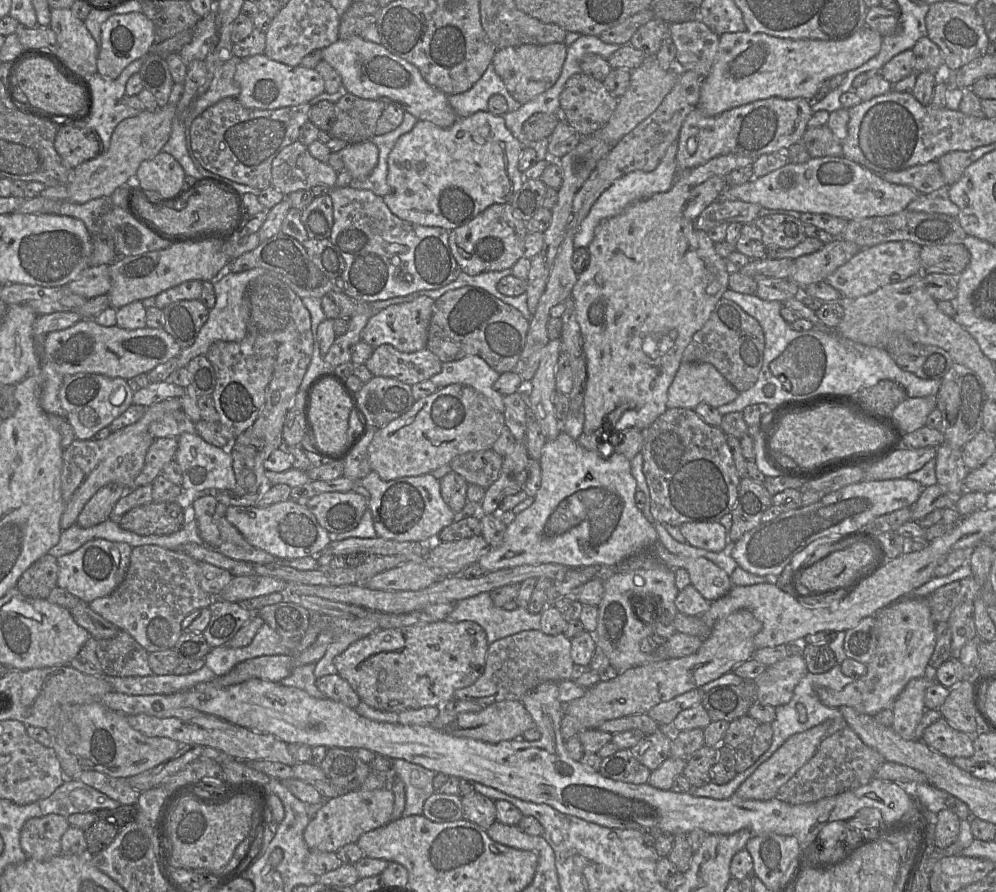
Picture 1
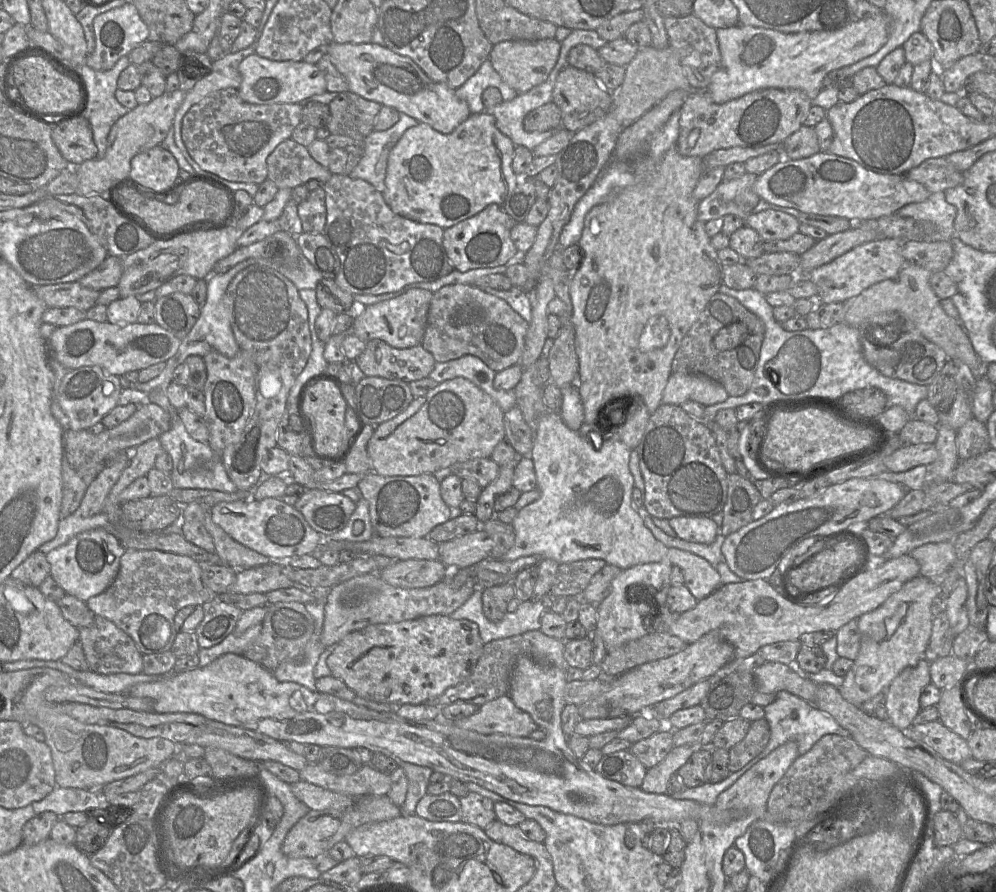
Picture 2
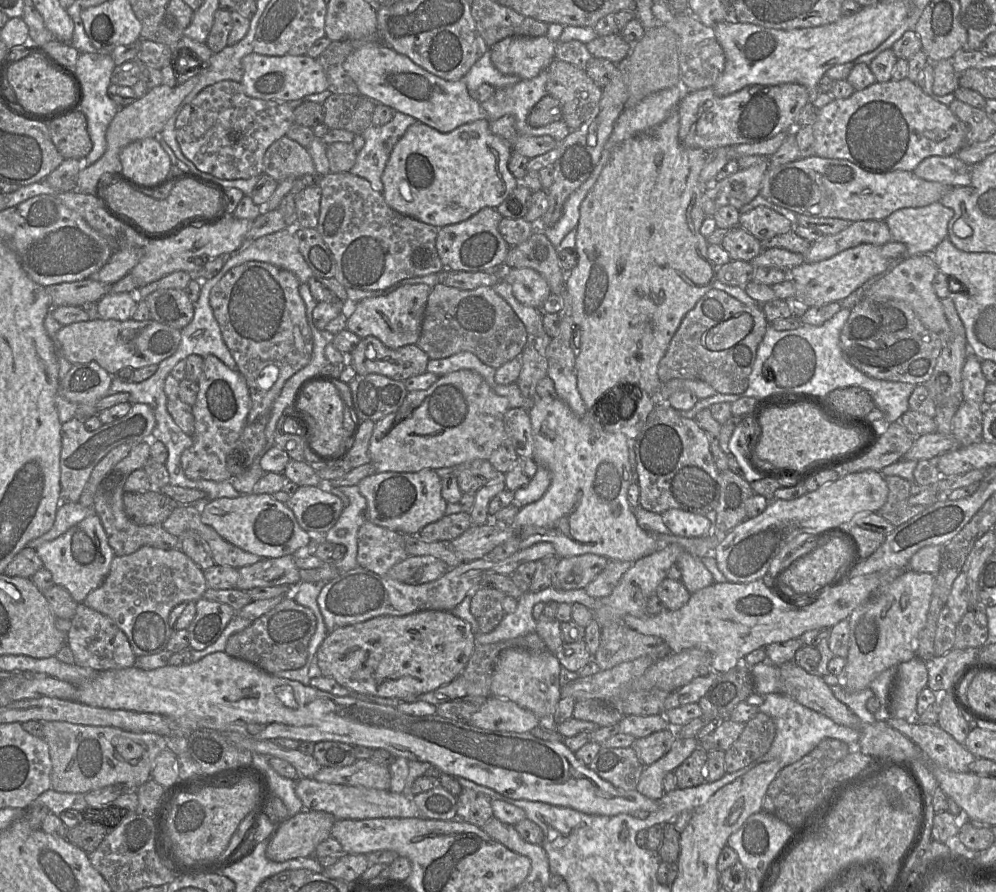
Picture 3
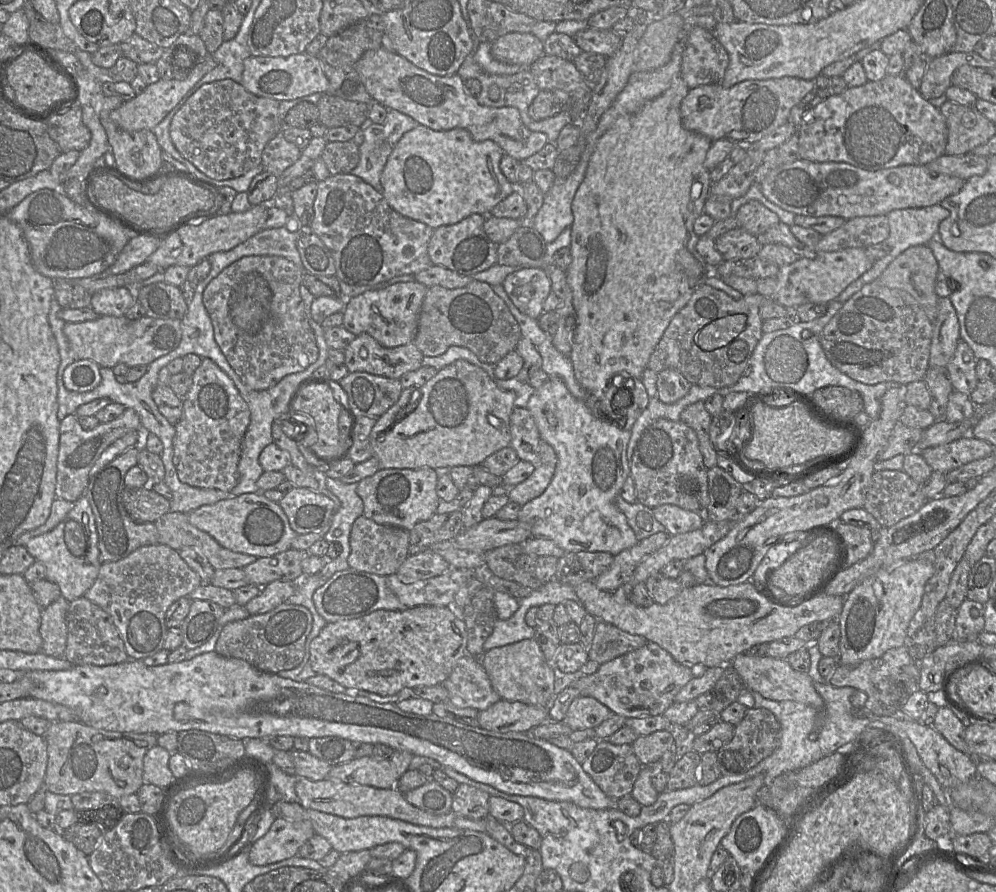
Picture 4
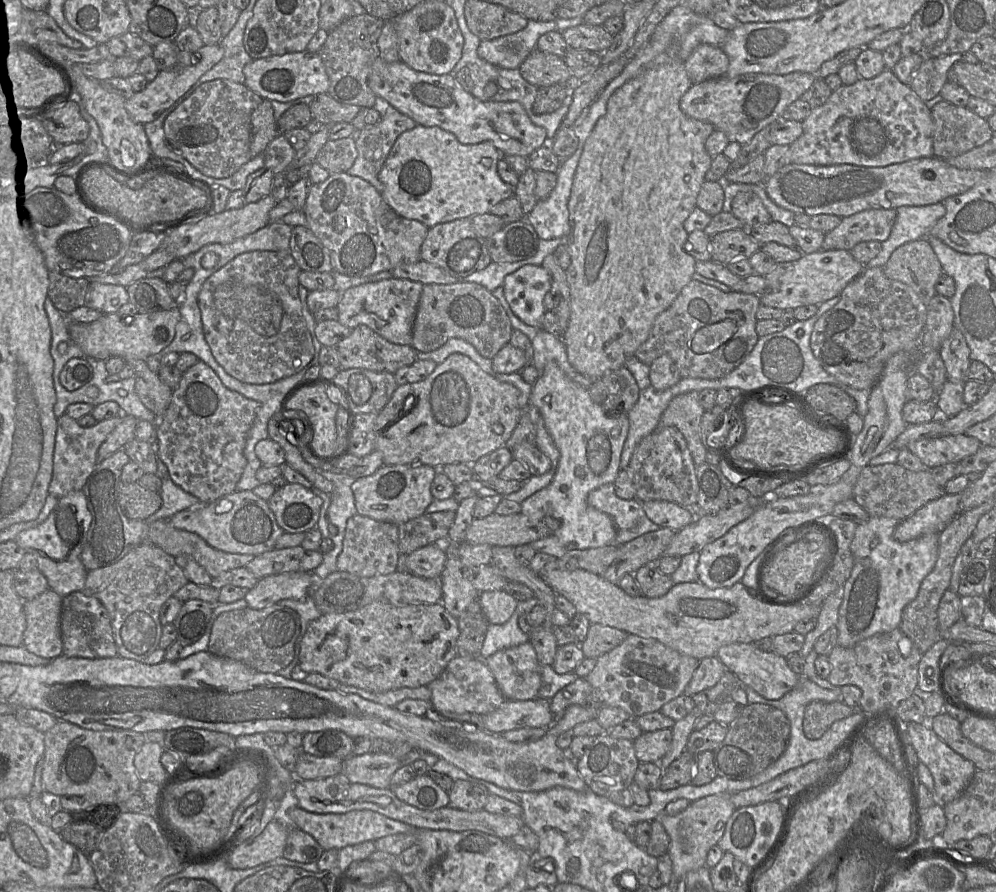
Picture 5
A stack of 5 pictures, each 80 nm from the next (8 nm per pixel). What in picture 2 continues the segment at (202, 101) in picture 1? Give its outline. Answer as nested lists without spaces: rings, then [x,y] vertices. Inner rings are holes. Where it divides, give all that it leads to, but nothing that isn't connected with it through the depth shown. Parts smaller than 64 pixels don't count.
[[[255,44],[246,48],[246,49],[240,50],[238,52],[231,52],[231,51],[227,52],[222,58],[212,62],[210,71],[206,75],[204,75],[189,92],[187,92],[185,99],[183,100],[182,104],[179,106],[179,108],[177,109],[177,111],[175,113],[175,118],[174,118],[173,125],[172,125],[175,143],[196,173],[202,174],[202,175],[209,177],[209,178],[211,178],[211,179],[213,179],[213,180],[215,180],[215,181],[217,181],[221,184],[224,184],[224,185],[230,187],[233,191],[244,190],[244,191],[248,192],[252,197],[258,191],[258,185],[257,184],[231,182],[231,181],[225,180],[225,179],[221,178],[220,176],[218,176],[214,173],[203,170],[195,162],[195,160],[188,153],[187,148],[186,148],[186,146],[185,146],[185,144],[182,140],[181,124],[182,124],[183,117],[188,112],[188,110],[193,105],[200,102],[203,98],[205,98],[207,95],[211,94],[212,92],[222,90],[222,89],[226,89],[226,88],[234,88],[234,89],[238,90],[241,83],[242,83],[242,76],[241,76],[241,74],[238,70],[239,64],[242,62],[243,59],[245,59],[246,57],[248,57],[248,56],[250,56],[254,53],[256,53],[255,52]]]

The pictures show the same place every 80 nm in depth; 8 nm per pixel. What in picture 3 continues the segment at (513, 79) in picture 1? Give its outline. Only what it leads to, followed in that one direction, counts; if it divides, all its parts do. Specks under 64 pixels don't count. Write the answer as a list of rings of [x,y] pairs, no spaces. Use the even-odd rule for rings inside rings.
[[[546,36],[506,37],[489,48],[492,64],[503,74],[531,79],[555,58],[555,42]]]

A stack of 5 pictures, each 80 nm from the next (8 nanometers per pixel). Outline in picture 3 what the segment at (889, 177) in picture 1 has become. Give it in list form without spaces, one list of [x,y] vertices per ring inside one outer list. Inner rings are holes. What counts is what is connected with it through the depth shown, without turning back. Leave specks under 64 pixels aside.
[[[956,155],[931,156],[925,158],[913,172],[924,180],[940,182],[954,188],[970,184],[973,167]]]

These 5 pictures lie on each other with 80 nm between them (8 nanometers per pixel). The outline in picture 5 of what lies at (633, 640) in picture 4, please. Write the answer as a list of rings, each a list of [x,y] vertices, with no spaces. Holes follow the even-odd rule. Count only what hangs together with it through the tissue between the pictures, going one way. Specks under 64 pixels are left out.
[[[591,624],[586,639],[580,644],[586,658],[598,658],[619,646],[629,634],[607,625]]]

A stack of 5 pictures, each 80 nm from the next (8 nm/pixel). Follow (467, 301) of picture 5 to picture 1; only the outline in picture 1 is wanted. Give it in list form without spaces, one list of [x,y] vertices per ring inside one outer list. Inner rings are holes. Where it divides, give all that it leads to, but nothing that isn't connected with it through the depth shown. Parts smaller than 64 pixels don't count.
[[[472,286],[450,290],[435,300],[428,331],[426,348],[434,353],[443,363],[457,361],[465,356],[476,355],[499,374],[510,372],[518,363],[526,343],[529,323],[522,313],[499,300],[487,291]]]

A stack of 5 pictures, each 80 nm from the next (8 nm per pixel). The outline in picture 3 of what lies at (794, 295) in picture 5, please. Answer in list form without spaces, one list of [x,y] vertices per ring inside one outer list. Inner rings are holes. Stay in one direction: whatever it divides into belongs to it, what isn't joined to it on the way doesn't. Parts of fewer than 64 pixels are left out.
[[[861,244],[816,263],[803,262],[788,272],[795,286],[794,298],[808,307],[841,301],[869,279],[884,275],[890,269],[890,260],[883,257],[880,246]]]

